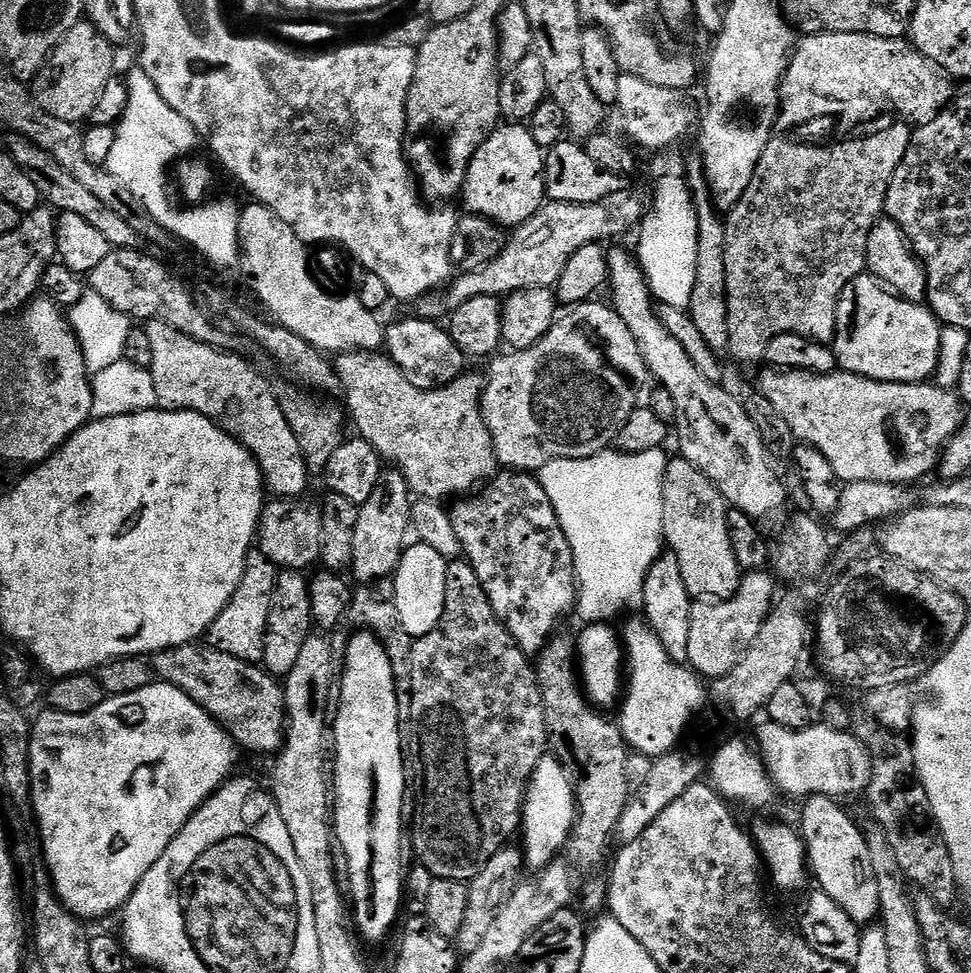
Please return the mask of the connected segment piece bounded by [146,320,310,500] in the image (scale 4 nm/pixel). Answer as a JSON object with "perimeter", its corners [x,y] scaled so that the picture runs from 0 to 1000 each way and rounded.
{"perimeter":[[[153,329],[150,336],[159,363],[154,381],[159,388],[162,416],[175,423],[203,423],[216,430],[264,472],[268,486],[272,488],[273,503],[281,511],[295,514],[312,511],[316,507],[313,505],[317,502],[319,482],[313,473],[311,458],[307,458],[307,450],[303,450],[303,442],[299,442],[299,434],[295,434],[295,425],[290,425],[282,399],[280,403],[279,397],[249,367],[238,366],[238,361],[217,358],[216,355],[201,349],[199,345],[179,339],[179,335],[171,335],[171,331]]]}

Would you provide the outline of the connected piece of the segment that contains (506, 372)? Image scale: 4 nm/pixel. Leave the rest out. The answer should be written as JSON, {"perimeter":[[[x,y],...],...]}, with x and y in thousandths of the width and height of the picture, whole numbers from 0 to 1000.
{"perimeter":[[[618,310],[592,313],[588,319],[582,320],[585,322],[582,325],[580,322],[574,328],[573,334],[550,356],[546,356],[537,362],[530,360],[524,361],[522,363],[524,366],[519,366],[520,364],[512,365],[502,375],[504,378],[498,386],[498,404],[494,410],[494,416],[496,417],[498,433],[505,442],[505,450],[509,454],[511,472],[520,482],[528,485],[552,487],[555,486],[558,479],[562,479],[562,475],[571,475],[572,473],[601,473],[606,469],[629,461],[634,447],[639,445],[640,438],[645,434],[645,430],[649,430],[649,425],[657,417],[655,398],[658,397],[659,390],[665,386],[663,369],[657,360],[657,351],[653,351],[653,343],[649,343],[649,339],[645,339],[645,331],[641,331],[641,327],[635,323],[633,317],[625,311],[622,311],[623,313],[614,311]]]}

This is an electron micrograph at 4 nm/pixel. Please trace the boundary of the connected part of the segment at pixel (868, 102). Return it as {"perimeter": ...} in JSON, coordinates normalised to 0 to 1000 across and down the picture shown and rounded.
{"perimeter":[[[844,33],[841,37],[829,36],[817,52],[805,81],[805,110],[799,121],[799,132],[824,132],[835,123],[849,123],[852,119],[862,119],[865,123],[886,127],[896,122],[905,111],[916,111],[927,118],[924,120],[928,124],[946,129],[958,126],[981,98],[981,83],[934,40],[904,39],[900,35]]]}

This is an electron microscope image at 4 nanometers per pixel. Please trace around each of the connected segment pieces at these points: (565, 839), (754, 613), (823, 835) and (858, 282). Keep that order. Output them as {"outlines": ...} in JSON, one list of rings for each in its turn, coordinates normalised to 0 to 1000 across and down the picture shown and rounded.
{"outlines":[[[[562,775],[554,783],[550,795],[544,802],[544,813],[540,815],[538,879],[541,893],[554,897],[559,892],[566,891],[576,881],[573,879],[584,873],[591,848],[593,848],[593,817],[589,815],[589,806],[572,777]]],[[[771,588],[763,595],[760,606],[751,617],[714,620],[711,631],[711,672],[709,682],[714,691],[725,697],[736,697],[752,693],[756,684],[777,664],[781,647],[789,639],[791,630],[800,616],[799,600],[795,597],[796,589]]],[[[834,818],[827,823],[828,831],[824,835],[822,854],[828,864],[832,891],[838,904],[841,904],[843,916],[855,919],[871,939],[882,950],[894,952],[906,940],[904,927],[904,902],[900,902],[900,886],[896,886],[896,869],[892,869],[889,850],[877,844],[877,839],[868,830],[864,821],[855,818]]],[[[891,282],[880,286],[863,306],[861,346],[855,355],[861,364],[861,373],[875,384],[904,393],[950,395],[961,390],[964,373],[968,371],[968,338],[970,334],[952,312],[939,312],[910,295],[901,284]]]]}

